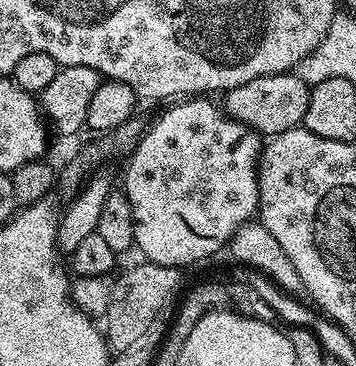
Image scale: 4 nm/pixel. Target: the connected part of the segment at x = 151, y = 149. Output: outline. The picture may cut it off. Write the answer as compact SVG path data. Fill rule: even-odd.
M184 98L172 102L152 125L147 125L139 142L130 153L132 161L124 172L122 191L134 210L135 247L145 261L181 270L187 264L208 260L220 247L229 243L232 235L257 215L258 165L262 137L229 116L212 98Z

